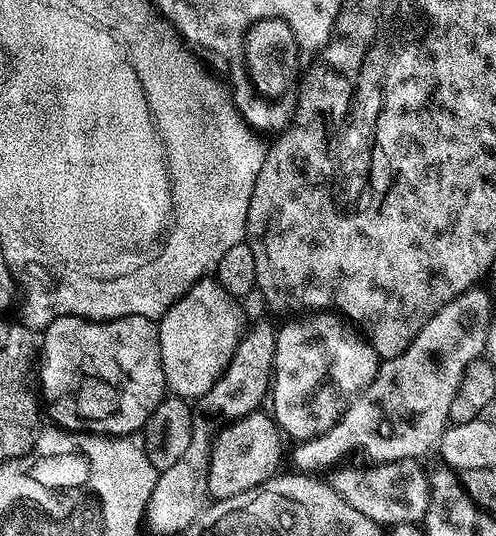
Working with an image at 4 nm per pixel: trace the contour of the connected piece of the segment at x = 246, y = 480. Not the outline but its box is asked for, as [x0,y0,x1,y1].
[207,411,285,501]

